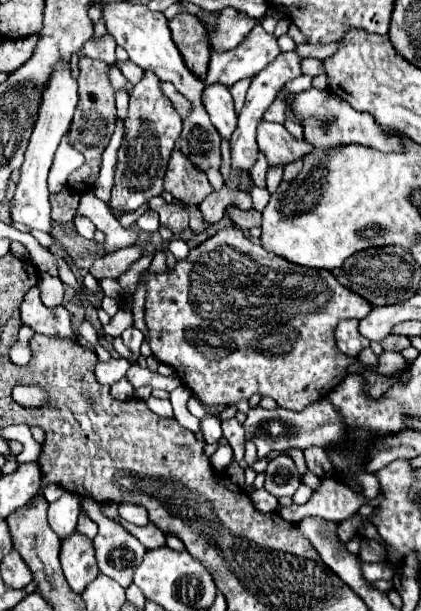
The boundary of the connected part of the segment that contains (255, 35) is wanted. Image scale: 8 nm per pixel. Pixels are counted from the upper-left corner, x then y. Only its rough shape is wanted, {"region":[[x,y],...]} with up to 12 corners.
{"region":[[256,25],[236,49],[212,51],[204,83],[232,87],[280,55]]}

